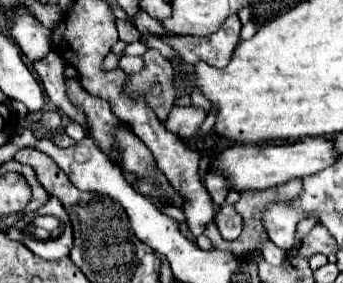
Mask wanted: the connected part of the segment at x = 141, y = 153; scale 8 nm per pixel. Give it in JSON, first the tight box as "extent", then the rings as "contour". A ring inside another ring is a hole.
{"extent":[65,78,185,208],"contour":[[[65,78],[65,86],[67,86],[67,98],[71,100],[71,104],[79,110],[83,110],[85,114],[85,120],[87,120],[87,130],[89,130],[89,136],[93,138],[95,146],[109,156],[111,162],[115,162],[125,174],[135,174],[135,180],[133,180],[133,188],[147,196],[149,200],[153,200],[155,204],[167,208],[167,206],[175,206],[175,208],[185,208],[185,200],[183,196],[169,184],[169,180],[165,178],[165,174],[157,168],[157,162],[151,154],[151,150],[143,144],[143,140],[139,136],[135,136],[133,130],[129,128],[123,128],[123,122],[111,112],[111,102],[109,100],[103,100],[101,96],[93,96],[89,94],[81,82],[77,78]]]}

